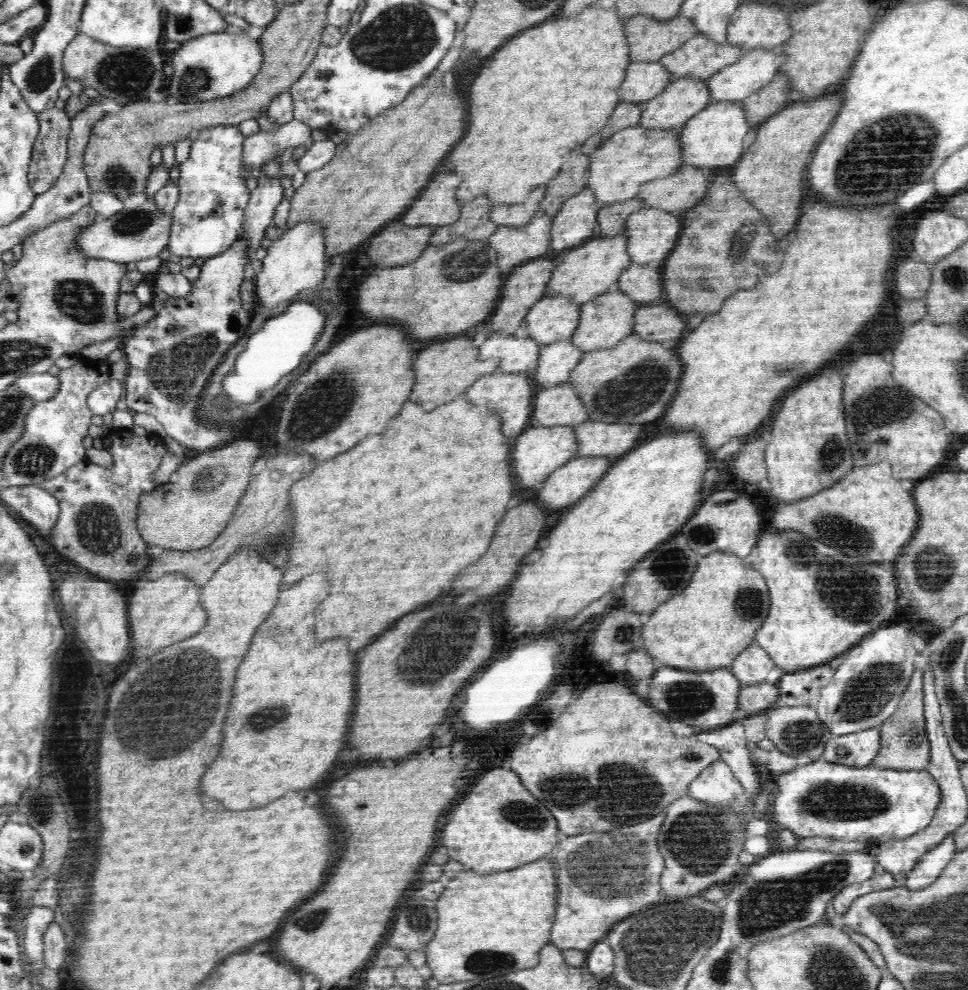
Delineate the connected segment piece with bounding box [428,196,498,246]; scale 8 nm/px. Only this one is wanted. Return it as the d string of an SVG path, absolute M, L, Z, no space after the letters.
M479 196L462 205L460 218L452 224L447 224L435 229L428 240L428 245L440 246L456 237L466 239L488 238L498 228L494 221L490 221L490 200L486 196Z

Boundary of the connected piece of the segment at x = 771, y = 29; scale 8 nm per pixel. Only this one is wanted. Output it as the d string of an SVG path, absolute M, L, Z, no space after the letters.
M750 2L734 11L725 40L736 43L744 52L758 47L774 48L792 36L789 18L776 6L766 2Z

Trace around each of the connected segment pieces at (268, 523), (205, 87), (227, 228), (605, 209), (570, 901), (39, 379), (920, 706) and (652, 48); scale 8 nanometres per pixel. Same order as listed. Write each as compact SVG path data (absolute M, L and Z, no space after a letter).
M284 452L284 454L276 454L272 460L268 460L268 464L264 466L264 470L260 474L254 474L252 480L249 480L249 489L246 496L240 498L240 503L236 507L236 512L233 513L232 518L228 521L226 528L223 532L216 537L216 540L209 544L207 547L192 549L191 551L182 551L180 549L164 549L162 554L158 556L152 556L151 564L146 568L144 576L140 576L140 583L144 580L152 581L158 577L164 576L166 573L180 572L180 575L188 576L188 579L196 580L196 578L190 578L190 576L200 576L200 580L204 580L204 584L212 578L212 574L226 562L226 560L235 555L240 548L252 548L257 556L260 556L262 560L274 564L274 566L284 566L288 560L290 560L290 550L292 550L292 536L294 536L294 510L290 506L290 500L292 496L288 496L288 492L291 490L291 485L298 480L302 480L304 476L308 476L308 472L312 472L318 464L310 453L304 452Z
M232 29L204 33L183 43L169 61L174 68L172 76L164 75L162 94L172 102L195 103L218 100L246 88L260 73L265 60L259 40L250 40L244 31Z
M214 125L202 129L194 136L188 160L179 166L180 177L177 182L179 190L178 202L172 212L172 224L167 248L177 256L184 258L210 258L226 252L236 242L241 231L241 220L244 220L244 208L249 204L246 187L246 175L242 165L244 135L238 125Z
M640 196L601 206L596 220L596 235L611 237L622 233L628 217L641 208L644 208L644 199Z
M666 810L664 812L656 813L651 819L640 821L633 825L626 825L618 829L610 829L606 832L585 832L574 836L567 836L564 840L558 842L558 845L552 852L552 856L548 856L548 860L554 864L554 870L556 870L556 880L558 880L558 906L556 906L556 922L554 922L554 928L552 928L552 944L560 950L582 950L590 951L600 940L603 940L607 936L607 932L611 931L612 926L620 923L620 920L626 920L628 916L632 916L632 912L640 912L642 906L648 906L652 902L658 900L658 896L661 896L661 880L662 872L665 868L664 858L662 854L658 852L658 834L660 834L660 828L666 818Z
M50 372L24 374L14 380L21 395L31 398L35 403L50 400L60 388L60 379Z
M914 670L912 681L903 692L896 712L880 725L881 747L872 762L873 766L896 770L927 769L930 760L930 741L928 741L924 718L924 687L923 670Z
M638 14L628 22L628 57L631 62L658 62L696 33L696 24L684 16L664 21Z

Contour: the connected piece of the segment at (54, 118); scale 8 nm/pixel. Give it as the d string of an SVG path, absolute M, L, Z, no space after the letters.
M47 108L38 113L39 134L32 148L28 178L31 189L41 195L62 174L68 156L71 118L64 109Z

